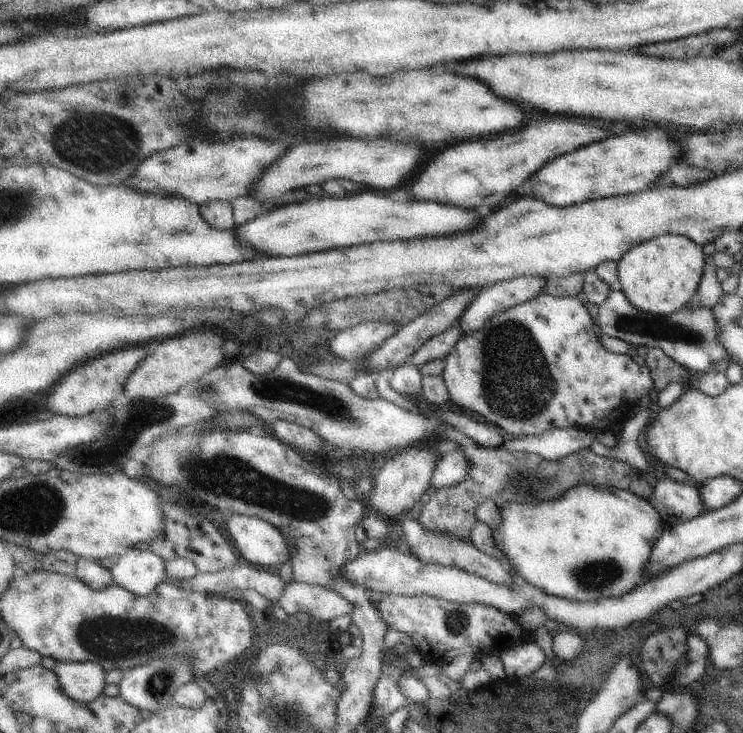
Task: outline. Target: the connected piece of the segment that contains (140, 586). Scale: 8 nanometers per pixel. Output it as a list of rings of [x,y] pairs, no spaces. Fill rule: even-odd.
[[[141,545],[129,549],[120,555],[111,568],[112,583],[121,586],[138,596],[150,596],[160,584],[168,581],[165,560]]]

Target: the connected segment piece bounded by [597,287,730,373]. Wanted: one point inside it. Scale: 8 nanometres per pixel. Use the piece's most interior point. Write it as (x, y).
(690, 337)

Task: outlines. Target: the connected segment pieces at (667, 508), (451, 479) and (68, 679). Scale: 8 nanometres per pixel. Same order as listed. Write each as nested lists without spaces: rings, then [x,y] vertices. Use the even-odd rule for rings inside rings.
[[[666,479],[653,488],[650,504],[660,514],[665,528],[686,524],[705,513],[699,487],[693,483]]]
[[[463,451],[443,454],[434,468],[432,478],[430,478],[430,487],[436,489],[454,488],[468,478],[468,472],[470,472],[470,464],[468,464]]]
[[[58,661],[54,672],[62,690],[78,702],[89,703],[103,694],[106,688],[106,672],[96,662],[77,663]]]

